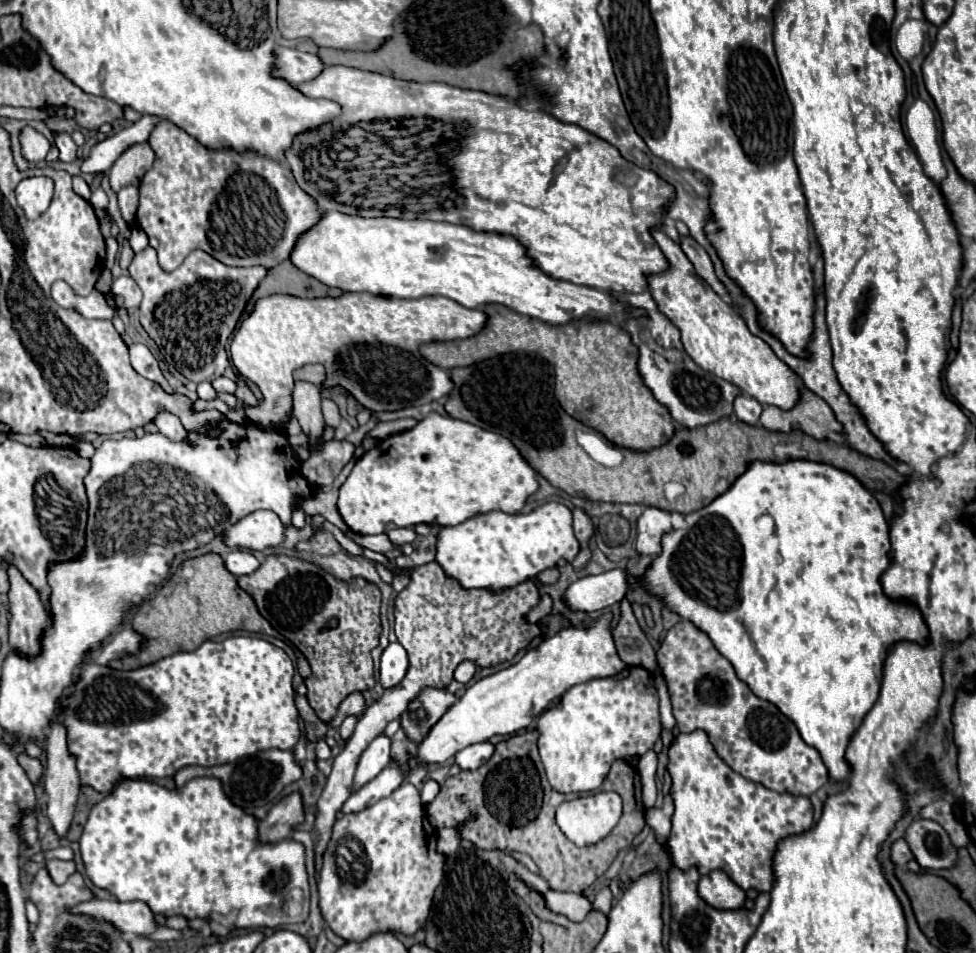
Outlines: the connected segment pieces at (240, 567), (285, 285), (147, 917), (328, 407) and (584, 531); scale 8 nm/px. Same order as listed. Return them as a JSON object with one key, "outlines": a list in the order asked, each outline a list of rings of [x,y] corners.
{"outlines":[[[[235,549],[225,557],[225,567],[233,573],[233,575],[249,575],[259,567],[259,561],[253,557],[253,553],[249,551],[241,551]]],[[[281,261],[279,265],[275,265],[267,271],[267,275],[257,285],[251,299],[255,301],[259,297],[267,297],[267,295],[275,295],[275,293],[287,293],[287,295],[295,295],[295,297],[329,297],[329,295],[339,297],[343,291],[329,289],[327,285],[315,281],[313,277],[299,273],[299,269],[295,269],[291,265],[291,261]]],[[[89,899],[67,911],[73,915],[91,917],[95,921],[111,923],[117,931],[125,935],[149,935],[151,931],[155,931],[153,913],[141,901],[121,903],[121,901]]],[[[322,399],[322,414],[326,425],[333,425],[337,427],[339,421],[341,421],[341,415],[339,415],[339,409],[333,401],[329,399]]],[[[579,507],[573,509],[573,529],[575,529],[575,535],[593,535],[595,531],[591,517]]]]}

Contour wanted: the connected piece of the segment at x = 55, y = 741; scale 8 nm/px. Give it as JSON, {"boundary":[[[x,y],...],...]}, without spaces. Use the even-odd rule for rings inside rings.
{"boundary":[[[53,723],[51,729],[49,729],[49,737],[47,737],[47,769],[45,769],[45,775],[43,775],[43,785],[45,785],[45,793],[47,793],[47,817],[49,817],[55,833],[59,837],[67,837],[67,831],[69,831],[71,821],[73,821],[75,803],[77,803],[81,783],[79,783],[79,773],[75,769],[75,759],[67,753],[67,739],[65,739],[63,725]]]}

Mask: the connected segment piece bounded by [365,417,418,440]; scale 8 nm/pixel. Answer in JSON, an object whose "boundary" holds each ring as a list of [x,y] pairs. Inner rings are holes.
{"boundary":[[[401,418],[394,421],[380,422],[365,437],[377,438],[380,440],[399,433],[401,431],[413,428],[418,421],[414,418]]]}

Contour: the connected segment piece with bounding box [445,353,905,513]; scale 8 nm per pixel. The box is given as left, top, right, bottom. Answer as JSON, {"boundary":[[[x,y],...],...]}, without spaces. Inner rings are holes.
{"boundary":[[[505,353],[473,363],[469,367],[455,367],[449,371],[449,375],[453,381],[453,389],[445,403],[445,411],[453,419],[461,419],[479,425],[487,431],[501,433],[519,449],[521,457],[537,473],[541,473],[553,487],[559,487],[573,497],[581,495],[591,501],[609,503],[643,503],[665,511],[691,513],[695,509],[701,509],[703,505],[709,505],[719,493],[725,493],[731,481],[735,481],[735,477],[739,477],[739,473],[743,473],[751,461],[775,461],[773,445],[777,439],[779,443],[801,441],[803,449],[809,451],[811,461],[839,467],[857,477],[867,489],[879,489],[897,495],[899,485],[905,481],[905,477],[899,475],[891,465],[871,459],[831,439],[819,441],[803,431],[777,433],[757,425],[747,425],[743,421],[731,423],[729,419],[723,419],[717,425],[705,425],[695,429],[677,427],[673,437],[665,445],[655,447],[651,451],[629,449],[625,461],[619,467],[609,469],[595,463],[583,451],[583,447],[577,445],[575,429],[581,423],[569,417],[553,397],[553,369],[539,355]],[[721,433],[729,433],[729,445],[727,441],[721,443]],[[667,481],[679,481],[687,489],[683,495],[683,503],[673,503],[673,509],[669,509],[669,501],[663,493],[663,485]]]}

